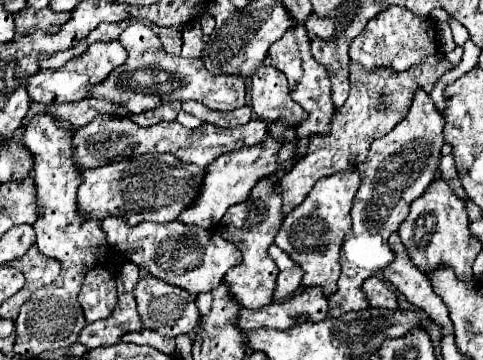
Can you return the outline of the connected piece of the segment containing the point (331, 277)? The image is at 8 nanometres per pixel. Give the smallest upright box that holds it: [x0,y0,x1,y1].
[275,170,359,296]

